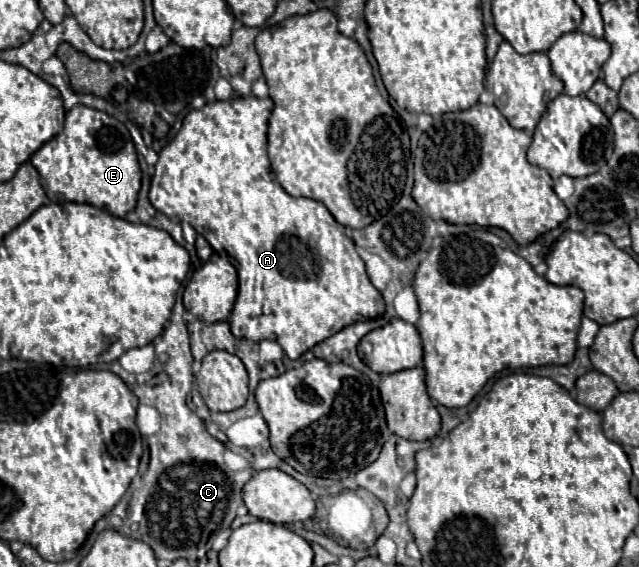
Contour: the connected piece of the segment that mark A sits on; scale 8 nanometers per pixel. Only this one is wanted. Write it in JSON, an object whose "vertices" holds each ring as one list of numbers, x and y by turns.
{"vertices":[[232,97,230,101,214,101,214,103,208,103,208,105,204,105,202,109,196,109,196,111,190,111,186,117,184,117,184,121,182,121,182,129,176,133,176,137,172,139,172,143,168,143,158,153,158,163,156,163,156,173,154,173,154,177,152,177,152,185,150,185,150,203,160,211,160,213,164,213,166,217,170,217,170,219,178,219,178,221,186,221,186,223,190,223,202,237,206,237,206,241,212,245,212,249,216,251,216,253,226,253,228,257,232,257,232,261,234,261,234,265,236,265,236,271,238,271,238,279,240,279,240,287,238,287,238,299,236,299,236,303,234,303,234,309,232,309,232,317,230,317,230,329,232,329,232,333,234,333,234,337,240,337,240,333,242,333,242,337,244,339,252,339,252,341,262,341,262,339,272,339,272,341,276,341,276,343,280,343,280,347,284,349,284,353,290,357,290,359,298,359,306,349,312,349,316,343,320,343,320,341,324,341,326,337,330,337,330,335,334,335,336,331,340,331,340,329,344,329,346,325,352,325,352,323,356,323,356,321,368,321,368,319,374,319,374,317,378,317,378,315,382,315,384,313,384,301,382,301,383,292,386,292,386,287,384,287,384,291,378,291,372,283,370,283,370,279,368,279,368,273,366,275,366,263,364,269,364,257,362,257,362,253,370,253,370,251,366,251,364,247,358,247,356,243,354,243,352,239,352,231,354,229,346,227,345,235,344,235,344,227,330,215,330,211,322,205,322,203,318,203,316,199,308,199,308,197,298,197,298,199,294,199,294,197,290,197,290,195,286,195,284,193,284,189,276,183,276,179,274,179,274,173,272,173,272,169,270,169,270,161,268,161,268,155,266,155,266,129,268,129,268,117,270,117,270,111,272,111,272,107,274,107,274,103,272,103,272,99,256,99,256,97]]}

